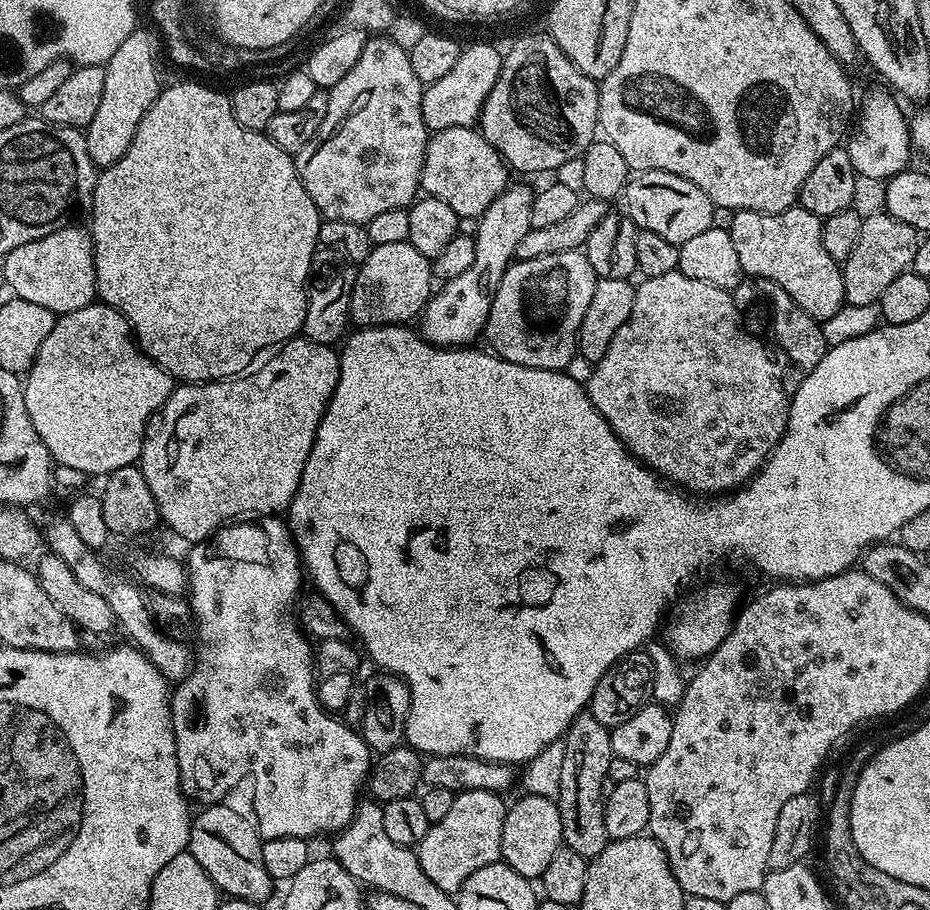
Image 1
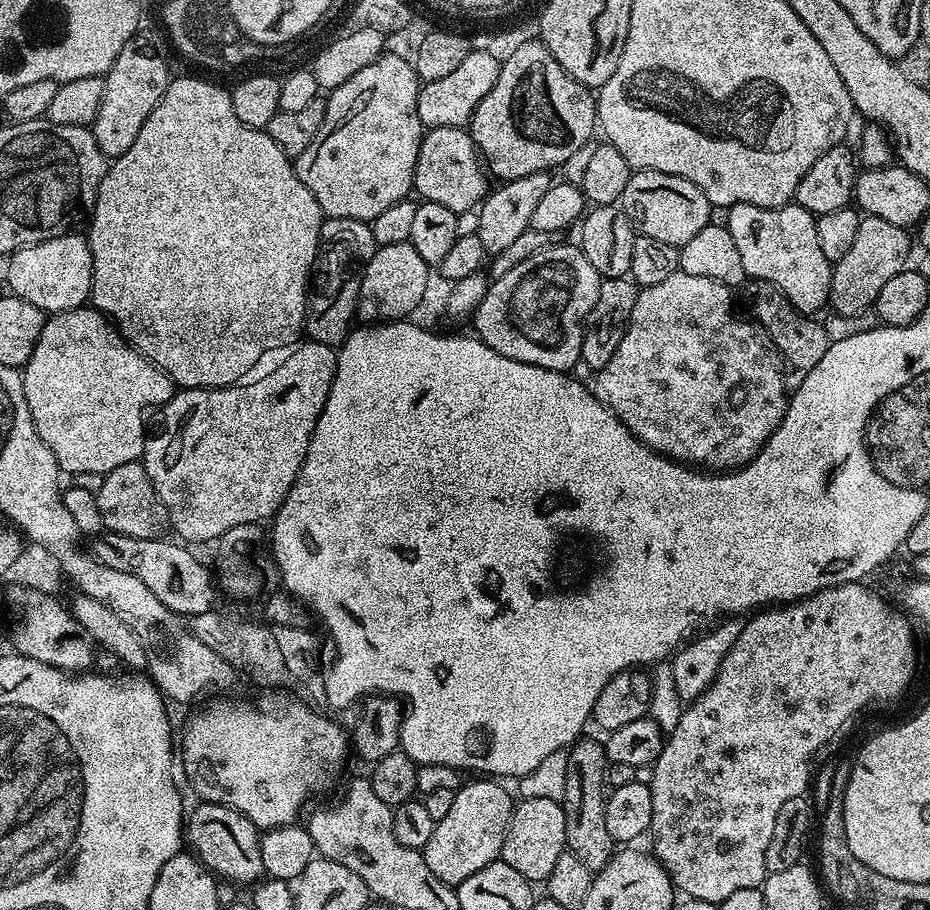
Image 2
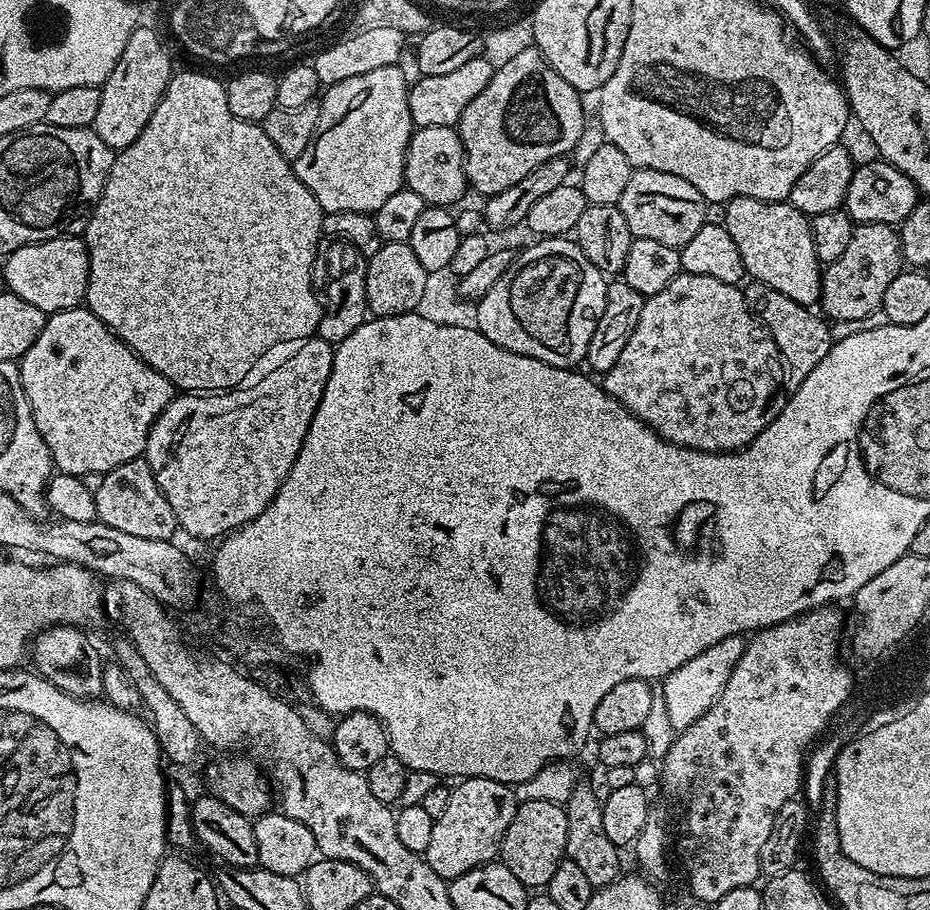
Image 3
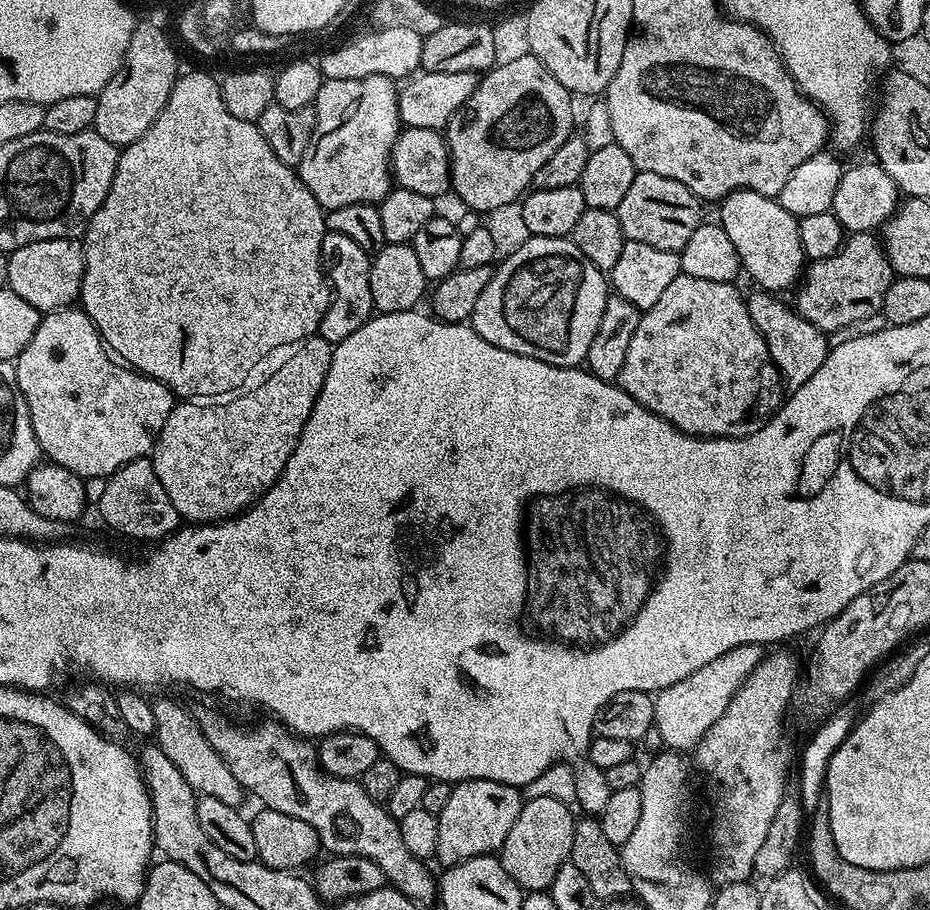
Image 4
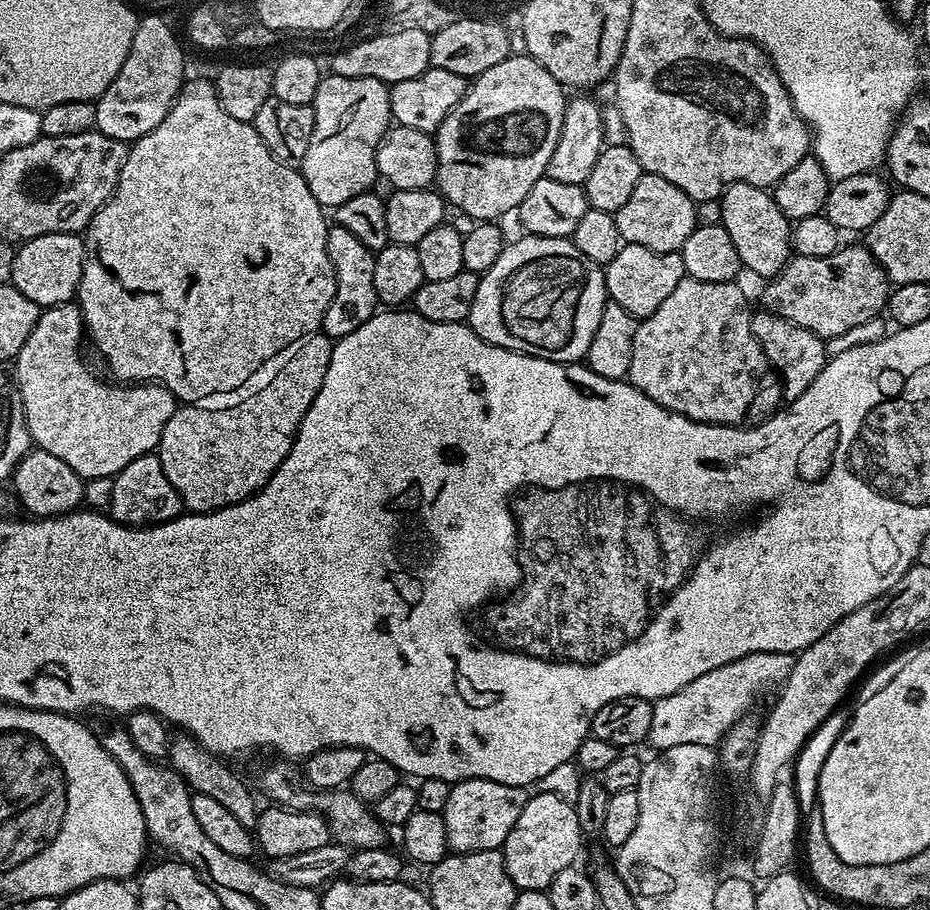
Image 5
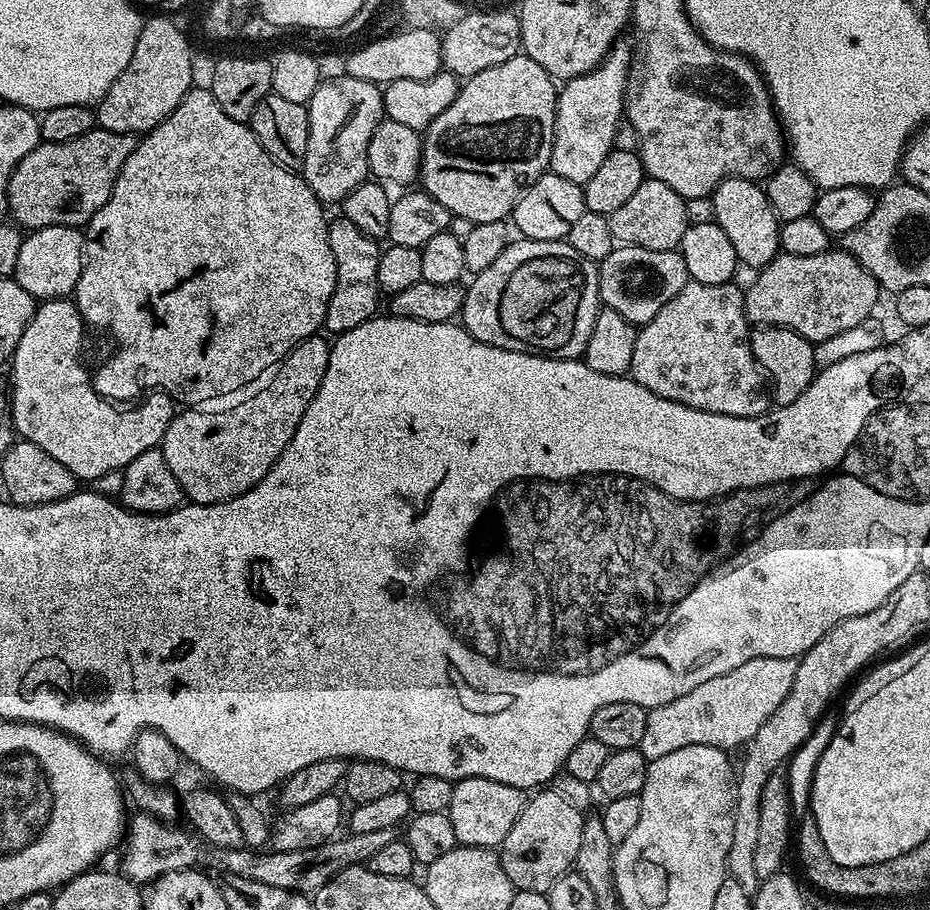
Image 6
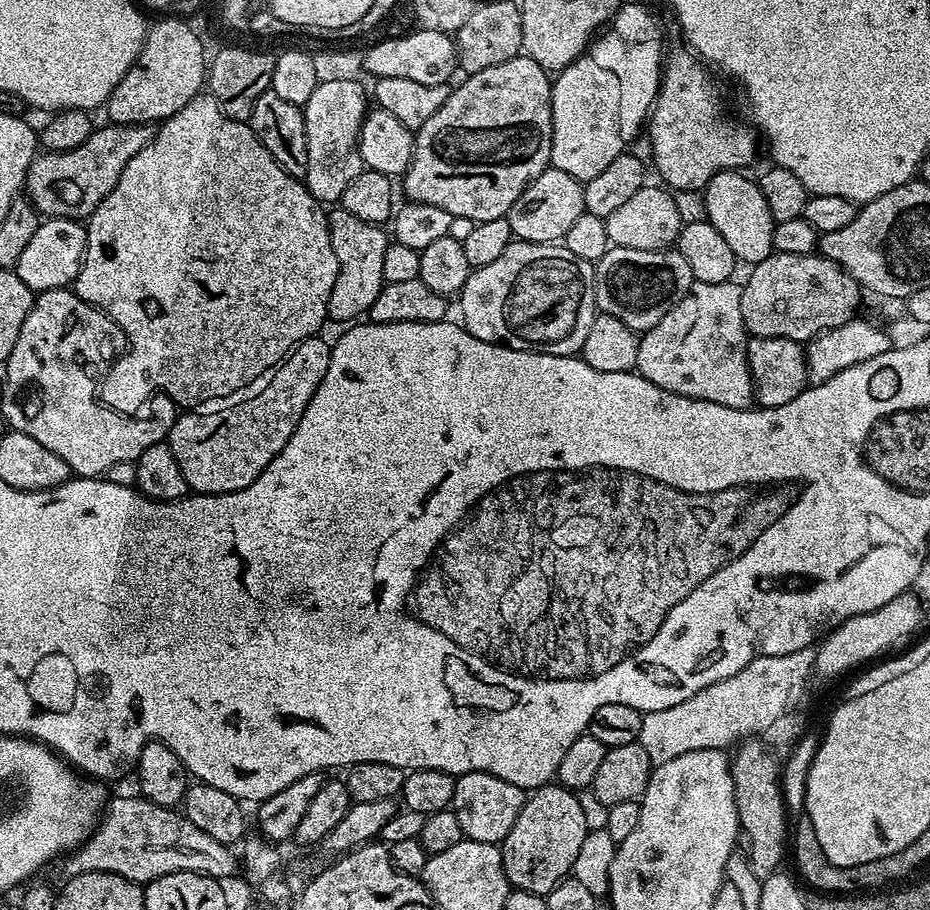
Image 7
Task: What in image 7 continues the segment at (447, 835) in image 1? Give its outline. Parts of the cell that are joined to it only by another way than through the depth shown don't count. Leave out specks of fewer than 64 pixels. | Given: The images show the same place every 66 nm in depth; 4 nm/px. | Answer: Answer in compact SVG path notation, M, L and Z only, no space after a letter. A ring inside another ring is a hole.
M468 772L465 776L456 777L454 798L452 799L450 810L458 818L458 826L462 826L467 839L474 842L499 845L506 838L506 834L510 834L510 826L514 826L514 822L522 810L525 799L525 789L514 786L511 778L505 778L503 775L495 776L489 772Z

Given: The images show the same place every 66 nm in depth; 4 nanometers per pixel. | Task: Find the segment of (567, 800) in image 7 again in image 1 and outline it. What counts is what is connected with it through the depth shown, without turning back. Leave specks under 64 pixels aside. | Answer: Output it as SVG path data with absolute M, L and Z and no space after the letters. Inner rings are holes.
M521 795L516 805L508 808L506 818L502 822L502 850L500 860L510 865L518 874L527 880L535 881L550 866L550 858L562 847L562 818L560 808L555 799Z

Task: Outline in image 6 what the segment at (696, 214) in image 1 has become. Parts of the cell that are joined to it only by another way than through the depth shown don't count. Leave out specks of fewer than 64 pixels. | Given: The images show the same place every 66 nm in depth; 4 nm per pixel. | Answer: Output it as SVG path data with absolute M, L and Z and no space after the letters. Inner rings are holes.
M644 179L642 186L634 190L634 195L624 205L618 206L618 210L608 215L613 241L629 248L667 252L679 249L682 234L686 234L689 225L684 202L677 192L666 186L666 182Z

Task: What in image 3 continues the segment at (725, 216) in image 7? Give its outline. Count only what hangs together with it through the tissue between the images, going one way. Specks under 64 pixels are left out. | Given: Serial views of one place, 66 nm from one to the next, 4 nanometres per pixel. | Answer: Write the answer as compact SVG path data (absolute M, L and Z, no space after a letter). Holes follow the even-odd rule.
M734 197L726 203L724 229L734 238L742 254L745 273L753 281L774 286L786 298L812 306L820 298L822 265L814 250L812 225L794 205L774 200Z

